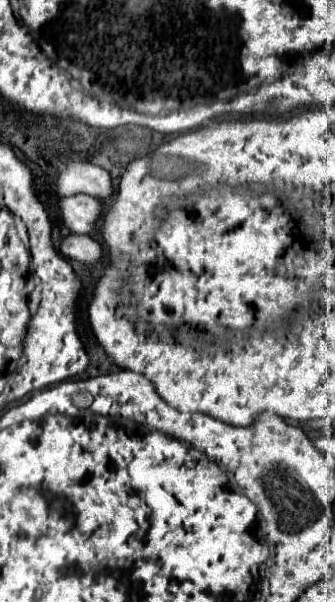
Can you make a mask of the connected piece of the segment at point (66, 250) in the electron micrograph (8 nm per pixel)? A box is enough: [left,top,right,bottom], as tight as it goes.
[60,234,102,262]

